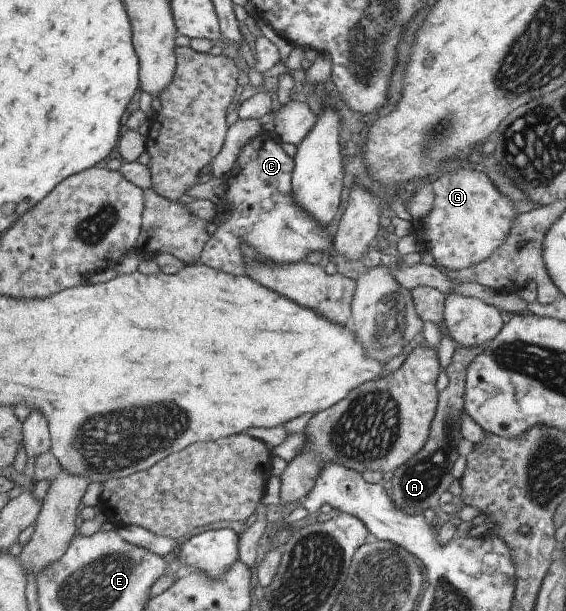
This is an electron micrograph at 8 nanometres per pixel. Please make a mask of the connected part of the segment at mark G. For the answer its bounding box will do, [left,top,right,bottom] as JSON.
[414,161,519,271]

